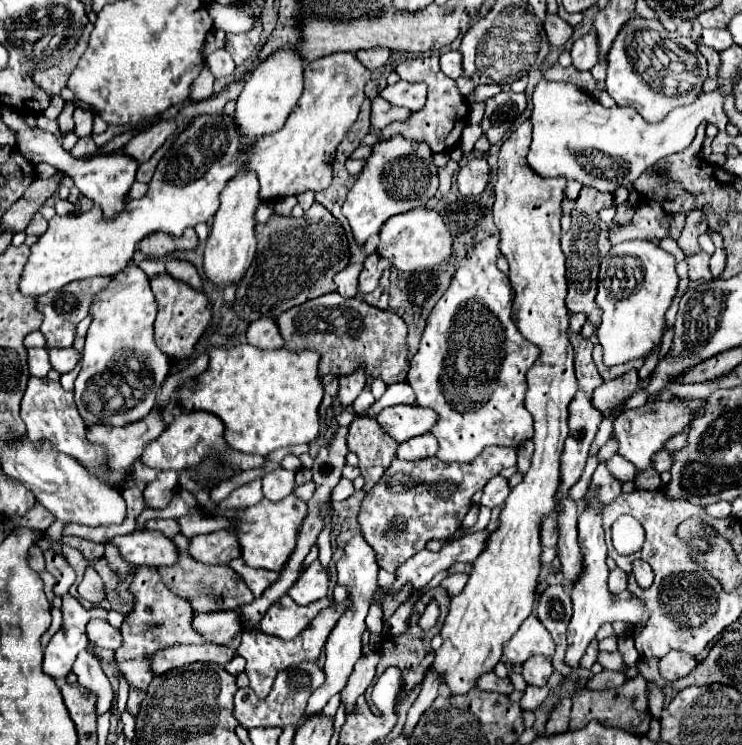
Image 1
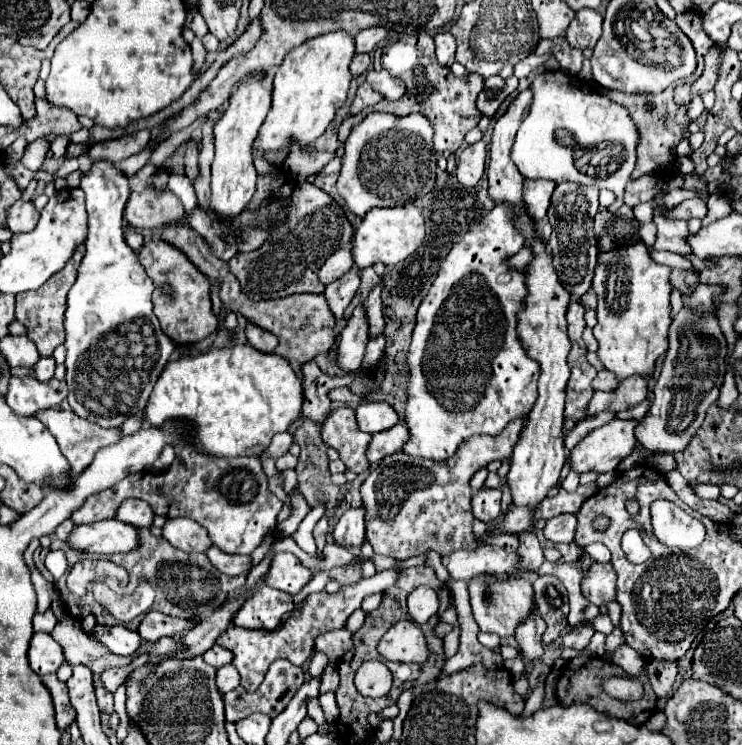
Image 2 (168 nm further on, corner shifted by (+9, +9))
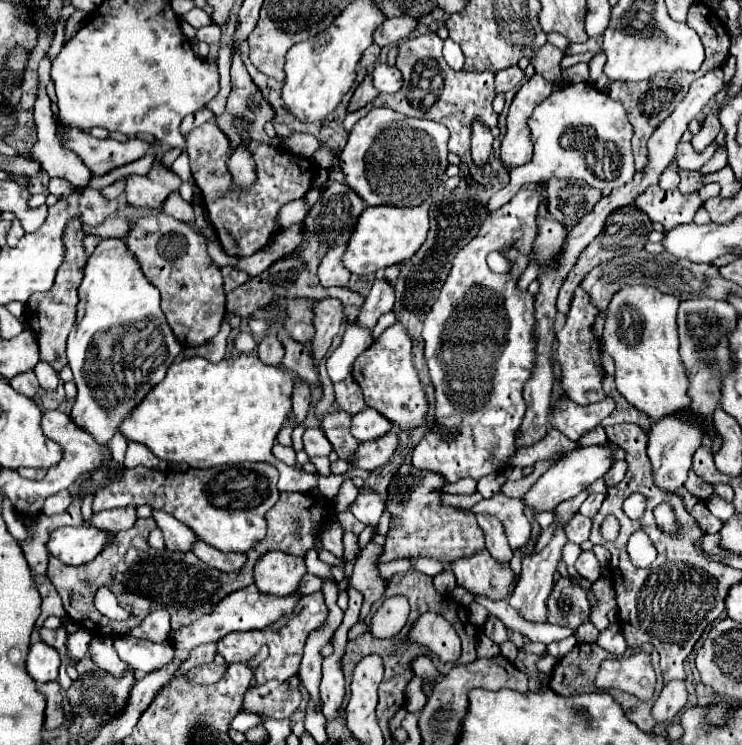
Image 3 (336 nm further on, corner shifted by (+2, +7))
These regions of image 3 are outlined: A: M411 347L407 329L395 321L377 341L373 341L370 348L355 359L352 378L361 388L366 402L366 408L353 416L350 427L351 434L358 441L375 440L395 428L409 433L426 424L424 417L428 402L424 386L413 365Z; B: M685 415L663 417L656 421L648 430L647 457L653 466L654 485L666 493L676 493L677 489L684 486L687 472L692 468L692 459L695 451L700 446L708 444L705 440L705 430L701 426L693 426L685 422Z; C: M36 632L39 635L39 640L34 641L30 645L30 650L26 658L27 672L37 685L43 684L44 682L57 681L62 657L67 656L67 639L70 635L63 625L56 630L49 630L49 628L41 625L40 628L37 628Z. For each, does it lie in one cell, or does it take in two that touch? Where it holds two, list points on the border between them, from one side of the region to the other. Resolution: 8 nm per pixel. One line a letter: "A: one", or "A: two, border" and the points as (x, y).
A: two, border (366, 407), (372, 407), (382, 413), (395, 427)
B: one
C: two, border (39, 640), (41, 639), (51, 645), (62, 656)

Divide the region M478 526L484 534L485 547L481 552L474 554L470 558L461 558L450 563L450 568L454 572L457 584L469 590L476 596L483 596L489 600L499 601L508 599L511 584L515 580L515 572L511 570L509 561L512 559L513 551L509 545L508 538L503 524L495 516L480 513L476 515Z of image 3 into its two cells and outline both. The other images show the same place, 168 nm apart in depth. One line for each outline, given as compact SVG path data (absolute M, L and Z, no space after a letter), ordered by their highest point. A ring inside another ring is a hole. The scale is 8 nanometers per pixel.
M480 513L476 515L478 526L484 534L485 547L492 554L495 561L509 563L513 551L509 545L503 524L495 516Z
M487 549L470 558L461 558L450 563L457 584L476 596L499 601L508 599L515 572L509 563L495 561Z

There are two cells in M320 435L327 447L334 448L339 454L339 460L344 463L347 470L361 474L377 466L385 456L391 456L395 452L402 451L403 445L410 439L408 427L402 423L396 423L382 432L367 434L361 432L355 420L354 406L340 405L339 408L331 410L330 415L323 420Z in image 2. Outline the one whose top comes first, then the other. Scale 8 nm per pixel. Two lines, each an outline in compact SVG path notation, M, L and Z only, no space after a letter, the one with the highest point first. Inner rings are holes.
M340 405L339 408L331 410L330 415L323 420L320 435L327 447L334 448L339 454L339 460L344 463L347 470L361 474L372 469L366 457L366 450L373 434L361 432L355 420L354 406Z
M396 423L382 432L372 435L366 450L366 457L371 466L377 466L385 456L391 456L395 452L402 451L403 445L410 439L408 427L402 423Z

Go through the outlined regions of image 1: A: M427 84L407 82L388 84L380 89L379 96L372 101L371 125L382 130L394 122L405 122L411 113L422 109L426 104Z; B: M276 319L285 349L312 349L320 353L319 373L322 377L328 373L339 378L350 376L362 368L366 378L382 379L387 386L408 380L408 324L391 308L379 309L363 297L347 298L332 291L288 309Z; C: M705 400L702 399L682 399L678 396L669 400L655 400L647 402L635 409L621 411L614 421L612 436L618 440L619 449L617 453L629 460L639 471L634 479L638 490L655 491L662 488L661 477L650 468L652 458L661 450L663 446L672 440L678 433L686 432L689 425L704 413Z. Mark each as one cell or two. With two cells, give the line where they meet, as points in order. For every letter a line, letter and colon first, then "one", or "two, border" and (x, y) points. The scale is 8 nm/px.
A: two, border (380, 96), (390, 104), (403, 106), (412, 111)
B: one
C: one

